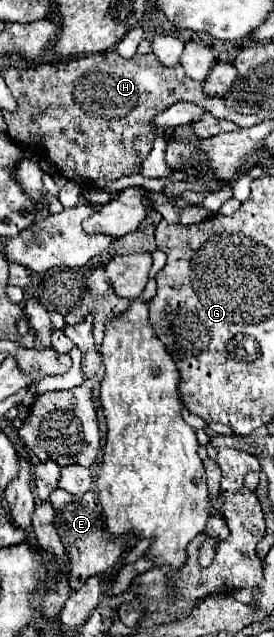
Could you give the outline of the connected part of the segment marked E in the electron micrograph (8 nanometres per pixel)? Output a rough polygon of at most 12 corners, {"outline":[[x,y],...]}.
{"outline":[[56,489],[56,531],[72,561],[70,585],[112,569],[128,551],[106,531],[92,491]]}

